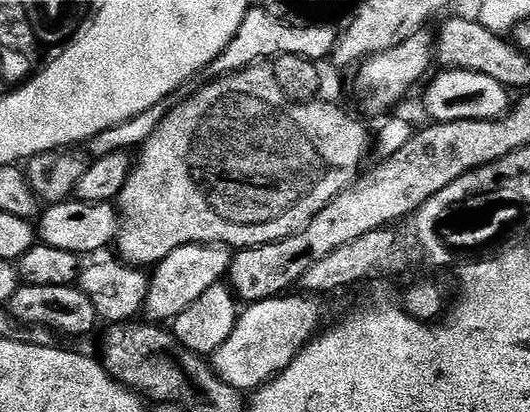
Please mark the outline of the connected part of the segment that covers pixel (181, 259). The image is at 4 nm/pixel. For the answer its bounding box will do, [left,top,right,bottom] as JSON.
[144,244,233,323]

